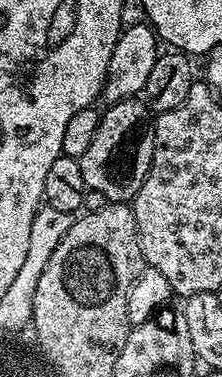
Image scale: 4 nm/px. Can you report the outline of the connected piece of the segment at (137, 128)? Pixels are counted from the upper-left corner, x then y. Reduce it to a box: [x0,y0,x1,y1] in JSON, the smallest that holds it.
[77,98,154,202]

